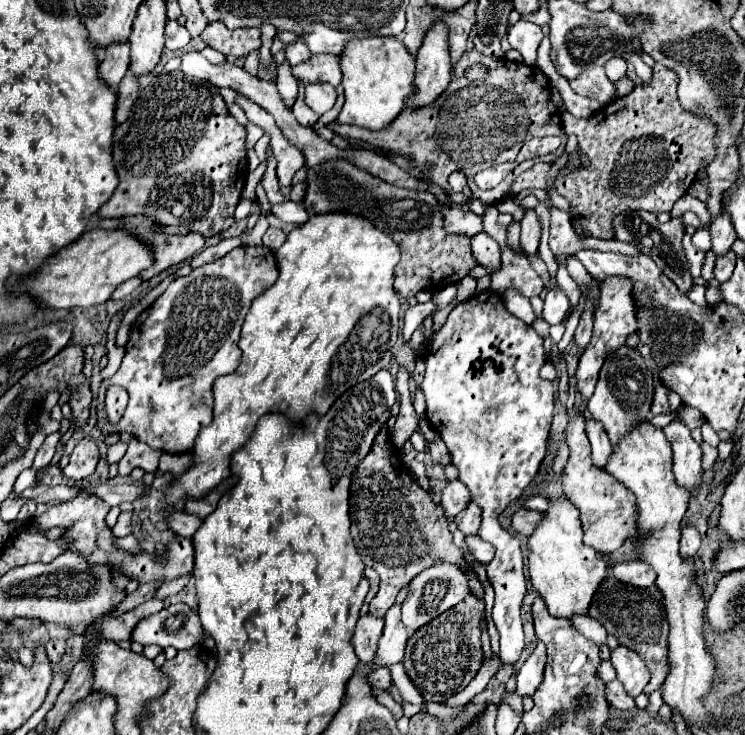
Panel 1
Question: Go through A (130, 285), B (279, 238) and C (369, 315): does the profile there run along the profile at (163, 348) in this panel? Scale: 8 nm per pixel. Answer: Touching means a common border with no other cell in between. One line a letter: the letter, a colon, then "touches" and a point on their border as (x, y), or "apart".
A: apart
B: touches (269, 248)
C: touches (239, 349)

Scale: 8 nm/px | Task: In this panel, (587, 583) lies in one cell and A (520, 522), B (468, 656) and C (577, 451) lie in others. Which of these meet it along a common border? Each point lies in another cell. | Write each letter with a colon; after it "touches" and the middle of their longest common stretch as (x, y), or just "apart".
A: touches (537, 526)
B: apart
C: touches (582, 528)

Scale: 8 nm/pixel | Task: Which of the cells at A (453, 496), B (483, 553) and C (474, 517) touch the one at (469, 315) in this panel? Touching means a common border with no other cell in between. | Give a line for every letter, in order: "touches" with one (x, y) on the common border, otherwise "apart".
A: touches (467, 488)
B: touches (491, 545)
C: touches (481, 514)

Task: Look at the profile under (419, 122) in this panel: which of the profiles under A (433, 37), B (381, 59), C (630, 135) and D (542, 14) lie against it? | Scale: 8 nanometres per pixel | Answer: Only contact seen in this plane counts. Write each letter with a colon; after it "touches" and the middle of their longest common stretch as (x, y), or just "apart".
A: touches (438, 95)
B: touches (367, 128)
C: touches (560, 124)
D: apart

